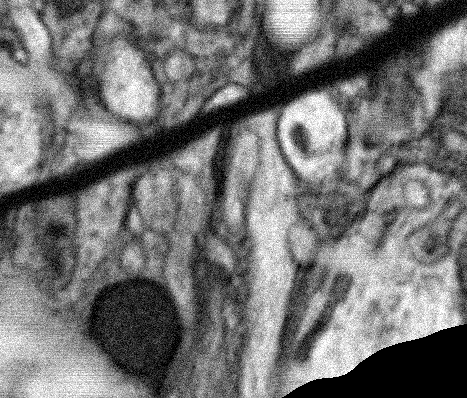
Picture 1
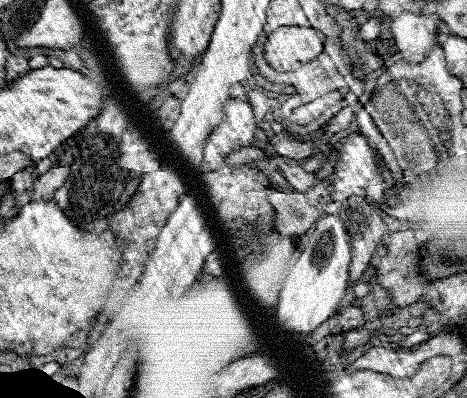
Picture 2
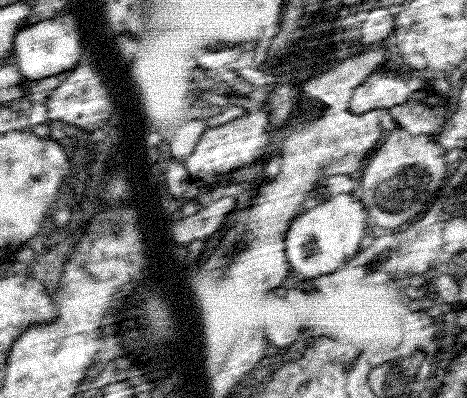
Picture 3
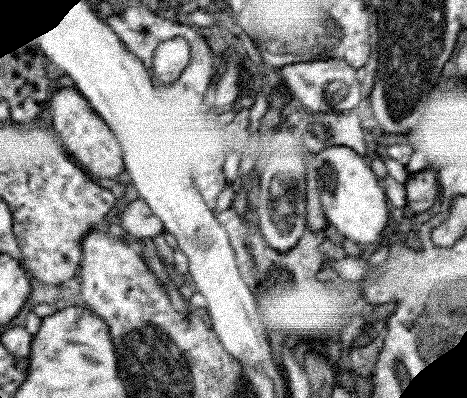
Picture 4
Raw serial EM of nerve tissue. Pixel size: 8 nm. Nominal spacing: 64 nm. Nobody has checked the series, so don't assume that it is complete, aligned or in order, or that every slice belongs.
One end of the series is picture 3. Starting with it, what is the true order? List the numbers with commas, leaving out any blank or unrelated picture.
3, 1, 4, 2

